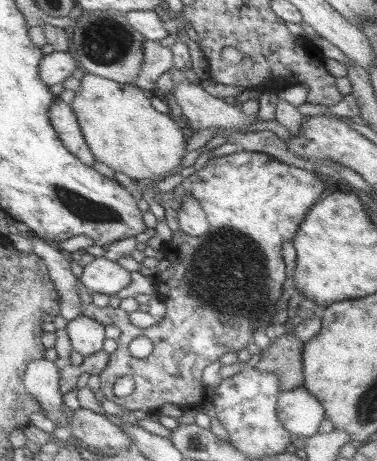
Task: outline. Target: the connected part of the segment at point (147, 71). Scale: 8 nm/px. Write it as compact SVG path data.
M145 41L143 46L143 63L140 75L135 85L150 94L158 79L173 67L173 54L169 49L169 42Z

